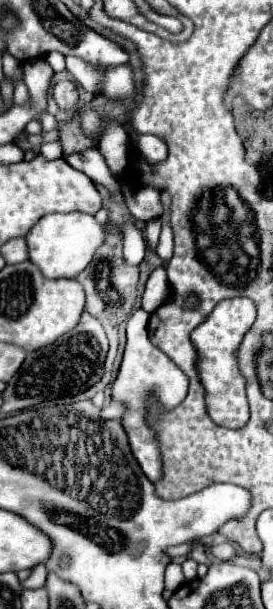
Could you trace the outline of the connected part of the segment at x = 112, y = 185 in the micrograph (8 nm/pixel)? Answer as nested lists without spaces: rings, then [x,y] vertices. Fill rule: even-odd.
[[[88,149],[88,151],[82,151],[82,153],[72,153],[72,155],[66,155],[64,157],[68,161],[68,165],[72,165],[74,169],[86,173],[92,181],[104,185],[110,193],[116,193],[120,191],[120,181],[110,173],[104,157],[100,157],[100,151],[98,149]]]

